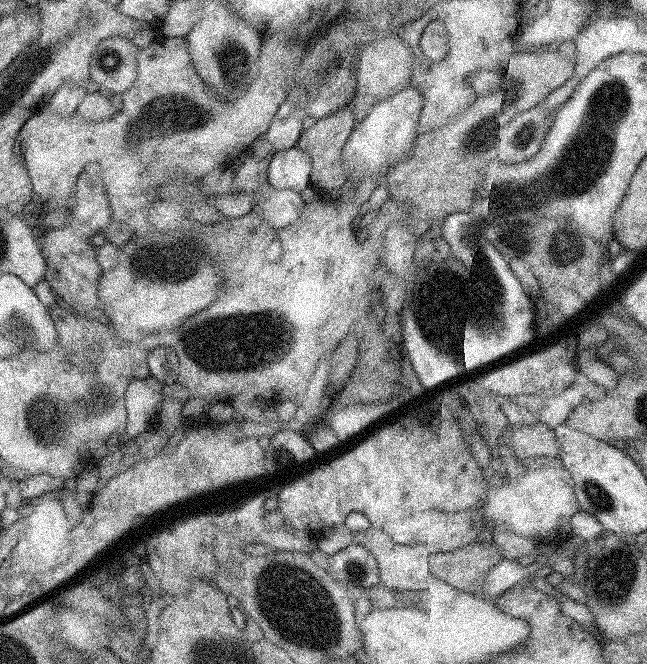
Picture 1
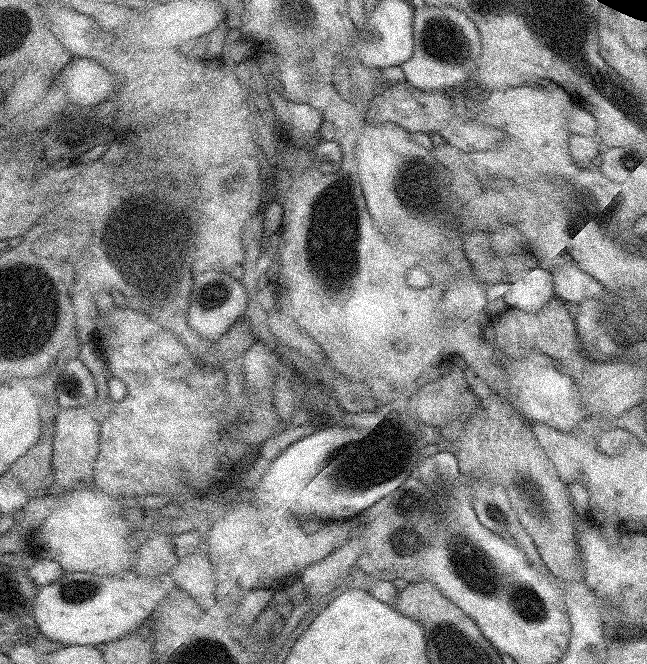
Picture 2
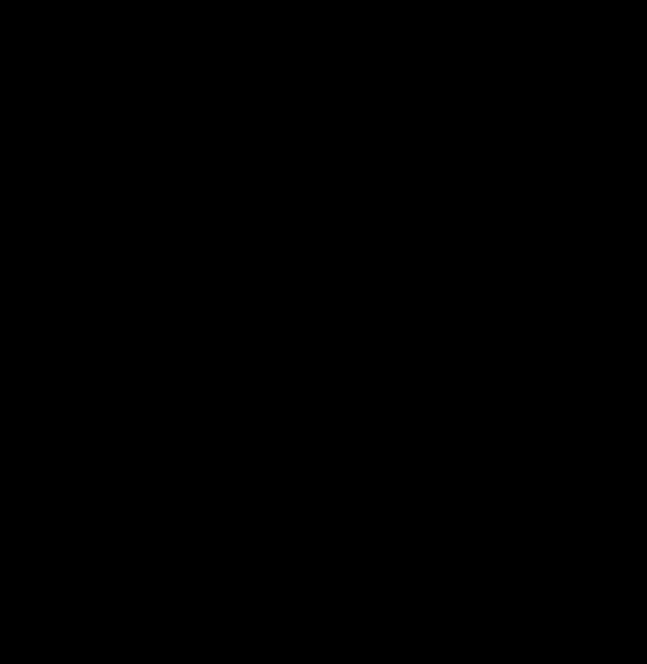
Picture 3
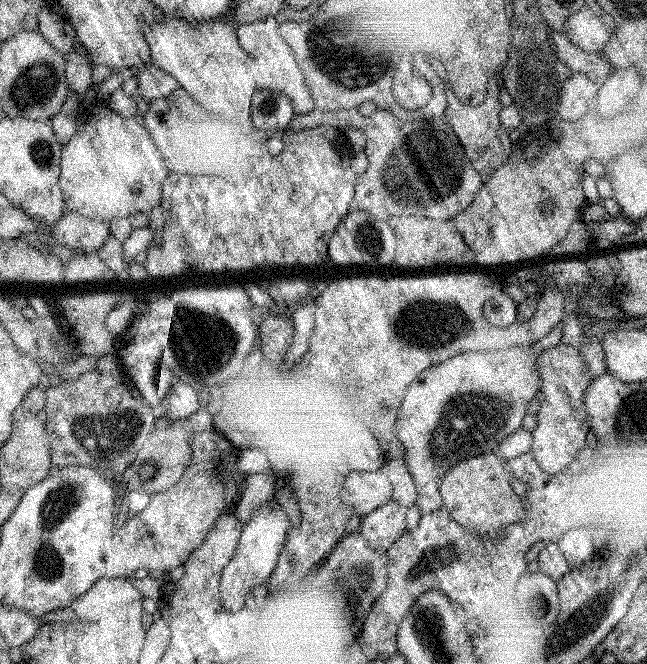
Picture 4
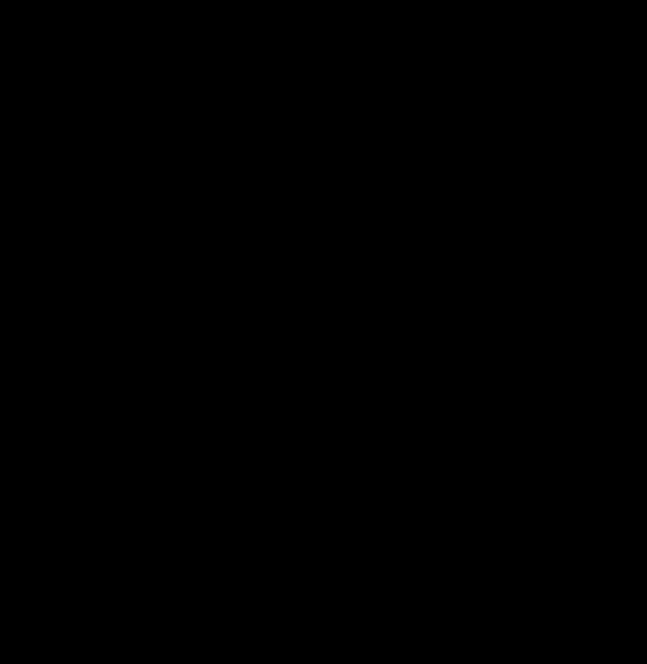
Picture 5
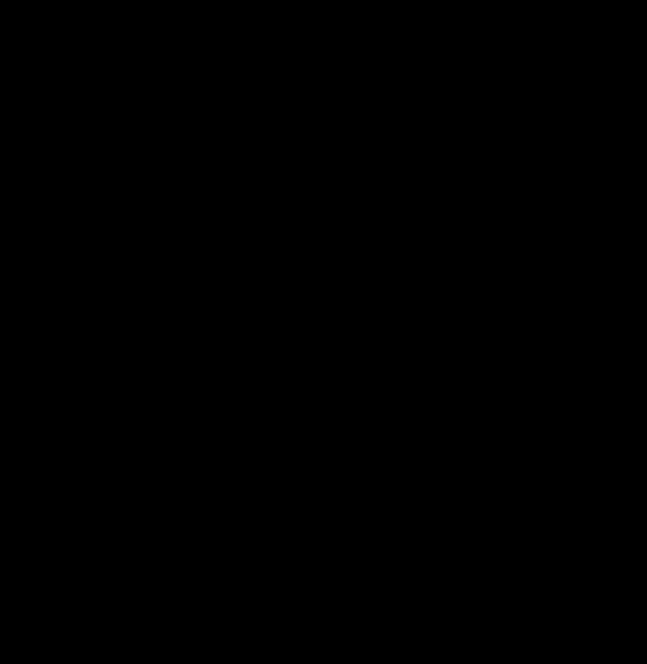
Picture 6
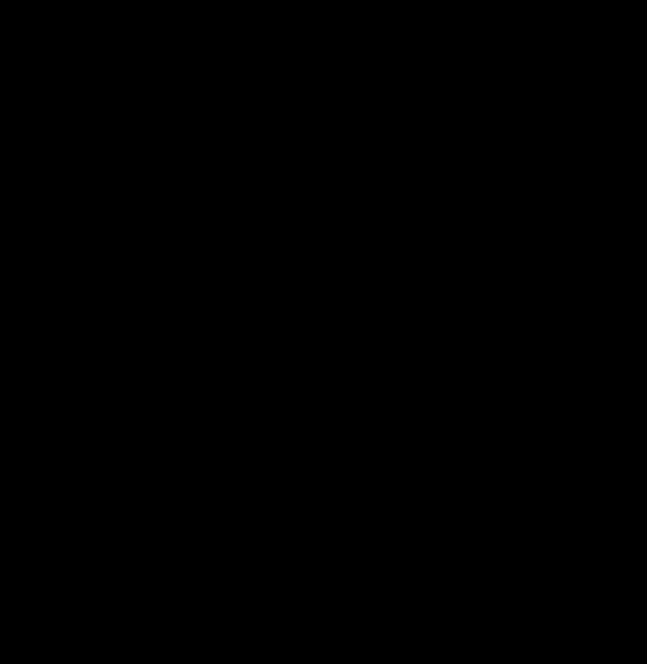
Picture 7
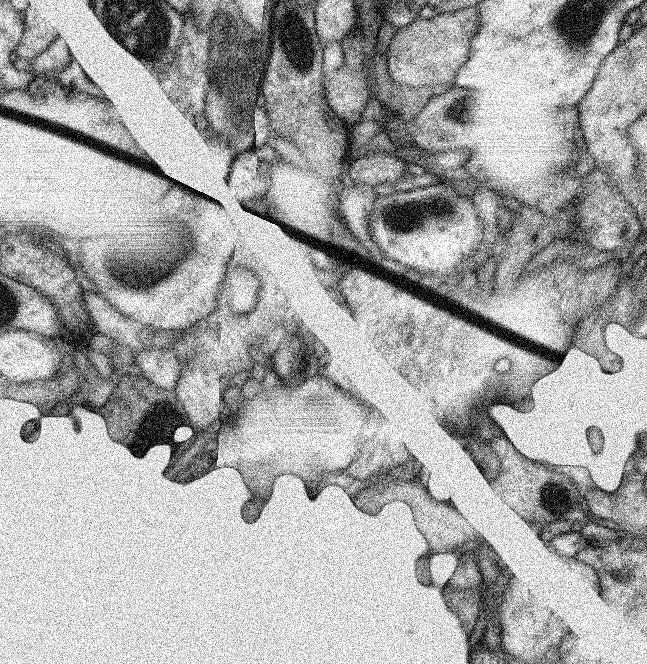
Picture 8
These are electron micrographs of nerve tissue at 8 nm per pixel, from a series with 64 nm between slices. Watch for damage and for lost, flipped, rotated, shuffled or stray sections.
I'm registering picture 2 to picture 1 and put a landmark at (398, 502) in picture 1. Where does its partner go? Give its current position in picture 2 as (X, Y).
(141, 430)

